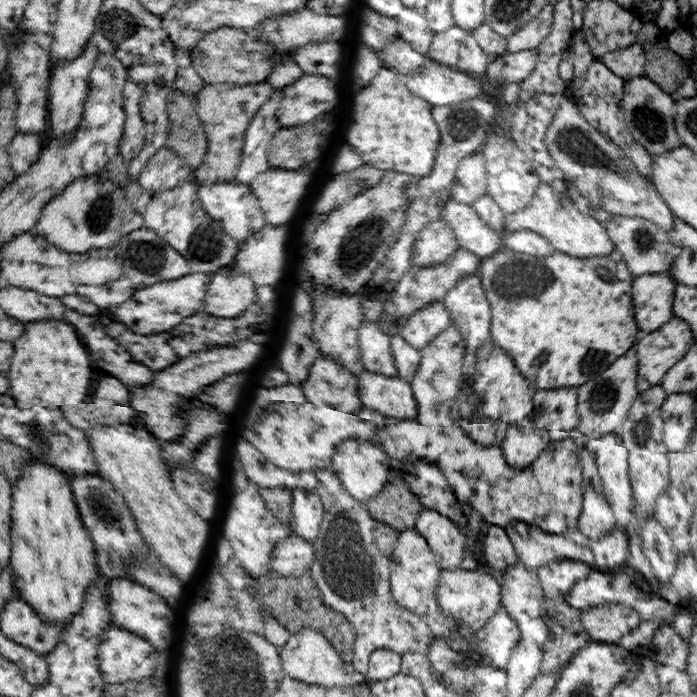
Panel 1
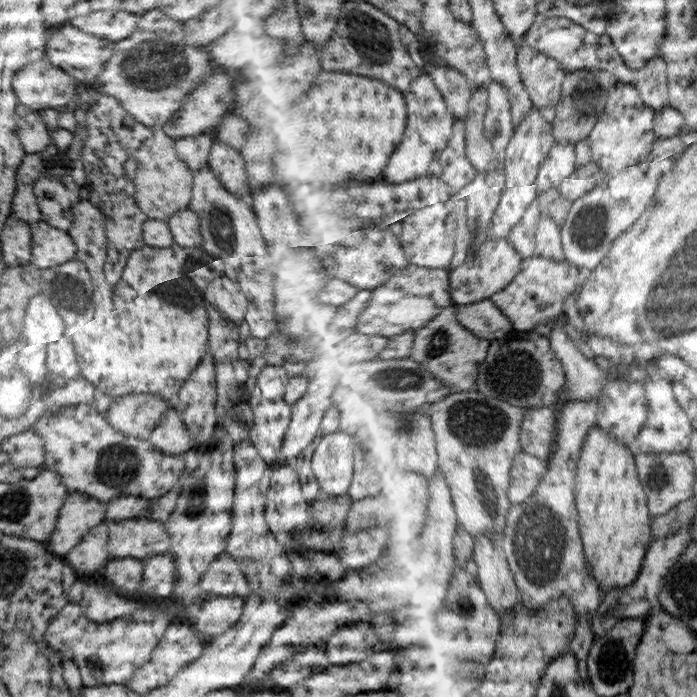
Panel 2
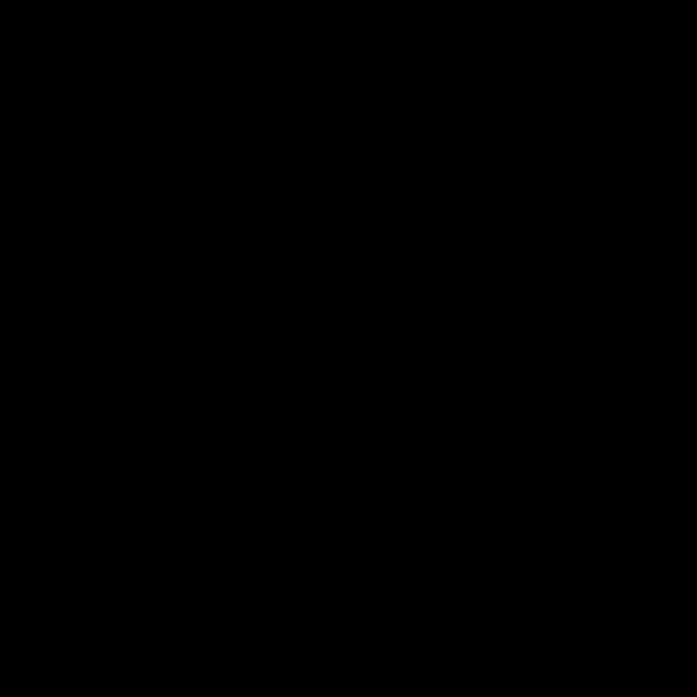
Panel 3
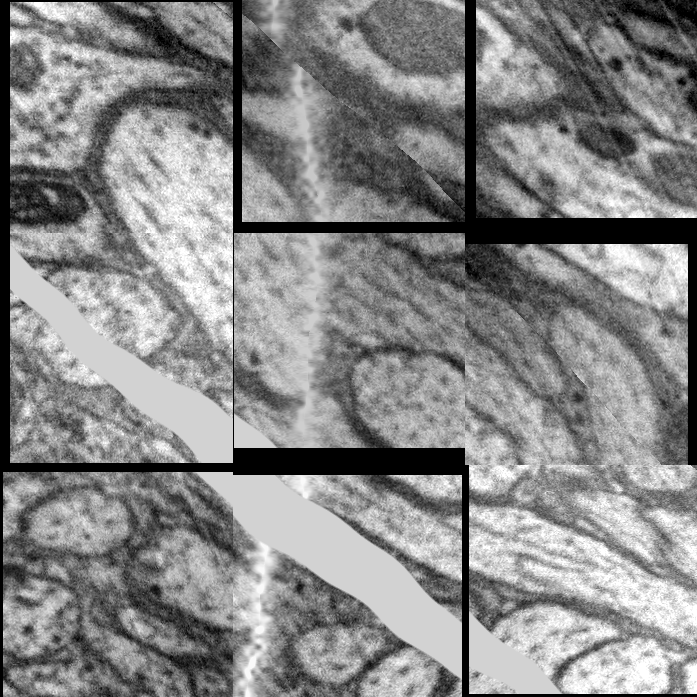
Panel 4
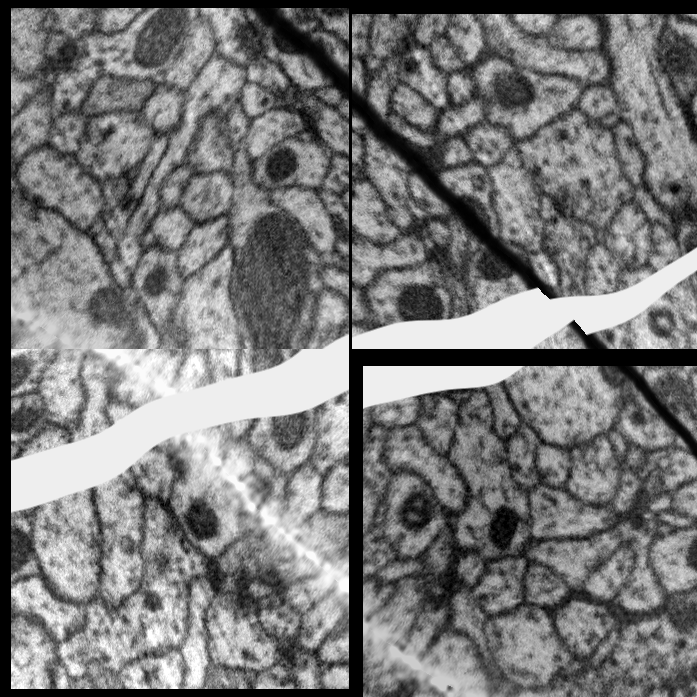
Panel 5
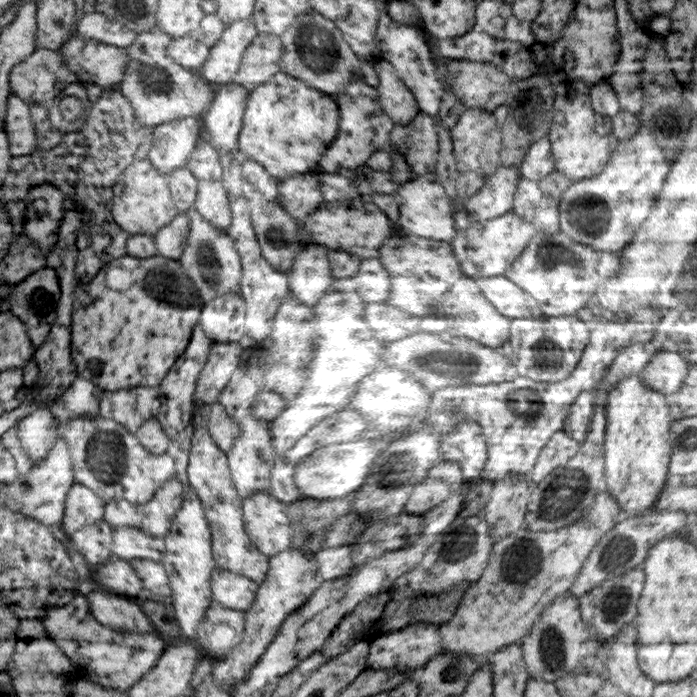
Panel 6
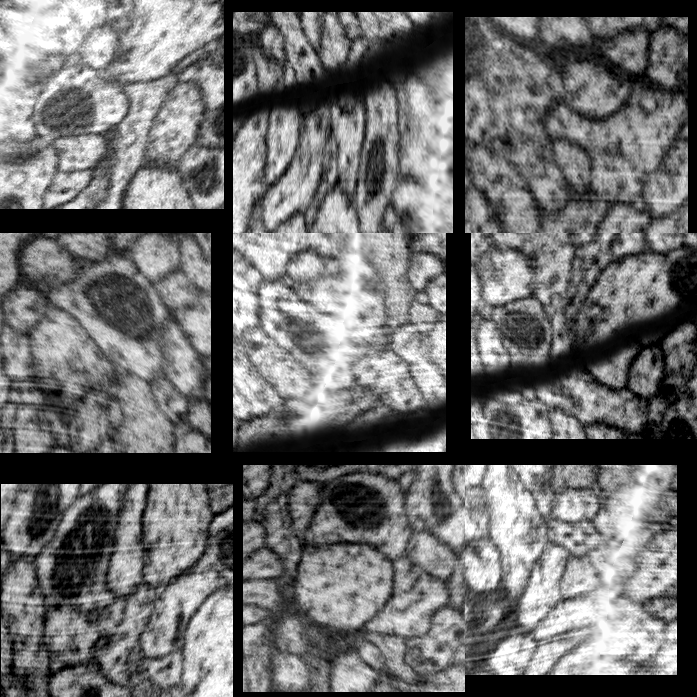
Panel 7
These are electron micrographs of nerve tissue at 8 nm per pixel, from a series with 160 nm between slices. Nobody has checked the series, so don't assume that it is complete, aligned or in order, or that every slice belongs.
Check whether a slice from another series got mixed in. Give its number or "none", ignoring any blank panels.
4

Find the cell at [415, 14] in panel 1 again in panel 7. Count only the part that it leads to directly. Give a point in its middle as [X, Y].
[199, 329]

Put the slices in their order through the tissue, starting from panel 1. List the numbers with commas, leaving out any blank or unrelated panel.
1, 6, 2, 7, 5

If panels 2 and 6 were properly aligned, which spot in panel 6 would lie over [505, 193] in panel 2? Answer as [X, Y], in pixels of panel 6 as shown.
[501, 173]

